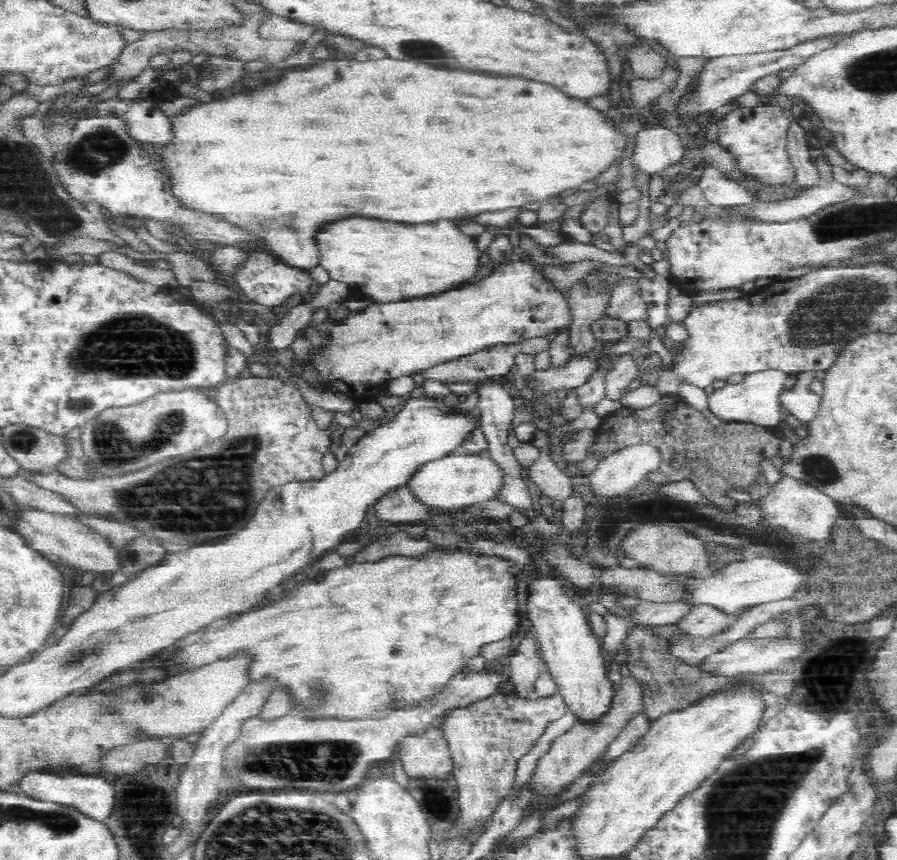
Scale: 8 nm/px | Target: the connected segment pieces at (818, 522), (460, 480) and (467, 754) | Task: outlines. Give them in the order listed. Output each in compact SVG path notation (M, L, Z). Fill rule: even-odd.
M782 476L780 481L772 486L771 493L760 500L758 506L767 516L767 524L776 528L784 528L792 534L804 538L822 540L828 538L832 528L840 518L840 505L830 498L822 489L796 478Z
M450 454L426 465L407 487L422 501L438 508L460 508L499 499L507 474L488 456Z
M498 693L477 700L466 707L441 713L442 736L446 739L455 767L461 812L460 831L476 826L476 822L492 812L502 794L509 794L515 782L517 762L532 749L547 726L566 716L567 709L560 693L541 699L524 700L514 694Z

